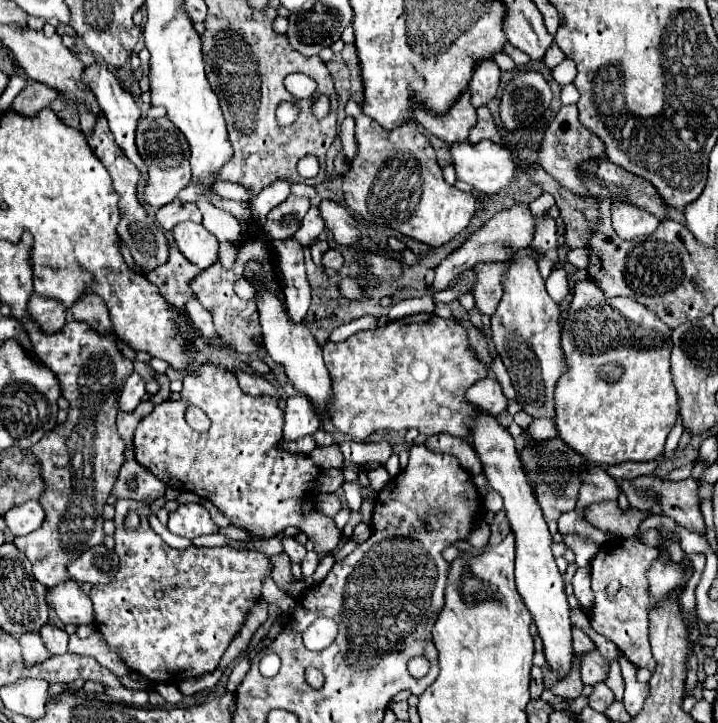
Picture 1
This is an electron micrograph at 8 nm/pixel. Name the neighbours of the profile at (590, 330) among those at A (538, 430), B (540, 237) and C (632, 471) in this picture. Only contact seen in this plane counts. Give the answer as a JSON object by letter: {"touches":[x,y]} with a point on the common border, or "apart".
{"A":{"touches":[556,428]},"B":"apart","C":{"touches":[631,460]}}

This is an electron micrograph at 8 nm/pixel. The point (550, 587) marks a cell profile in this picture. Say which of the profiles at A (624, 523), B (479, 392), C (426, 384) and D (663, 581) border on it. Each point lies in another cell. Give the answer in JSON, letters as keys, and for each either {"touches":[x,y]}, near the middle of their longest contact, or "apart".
{"A":"apart","B":{"touches":[487,413]},"C":{"touches":[472,427]},"D":"apart"}

